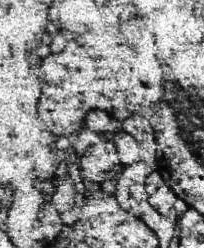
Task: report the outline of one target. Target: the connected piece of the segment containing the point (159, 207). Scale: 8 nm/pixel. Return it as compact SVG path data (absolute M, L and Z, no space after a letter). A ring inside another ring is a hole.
M165 184L160 186L157 192L149 198L149 204L151 204L157 212L161 212L163 216L169 216L169 214L171 214L175 202L177 202L177 196L175 196L171 188ZM158 191L160 191L160 194L158 194Z

